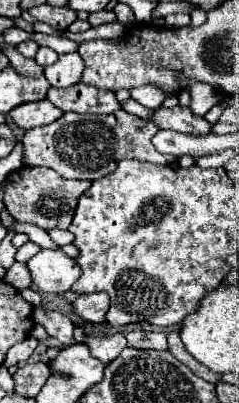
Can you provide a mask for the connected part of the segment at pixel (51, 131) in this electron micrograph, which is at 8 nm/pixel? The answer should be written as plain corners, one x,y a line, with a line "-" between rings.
124,110
96,116
96,114
76,114
66,112
56,122
28,130
22,138
24,144
24,162
28,166
46,166
56,170
62,178
78,180
96,180
110,174
116,164
124,158
144,160
154,164
172,164
176,158
162,156
152,146
152,136
158,132
150,120
128,114

